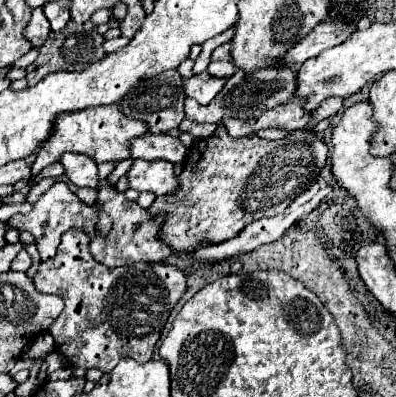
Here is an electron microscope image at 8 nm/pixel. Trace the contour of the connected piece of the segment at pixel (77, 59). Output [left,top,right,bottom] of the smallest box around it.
[26,21,104,85]

